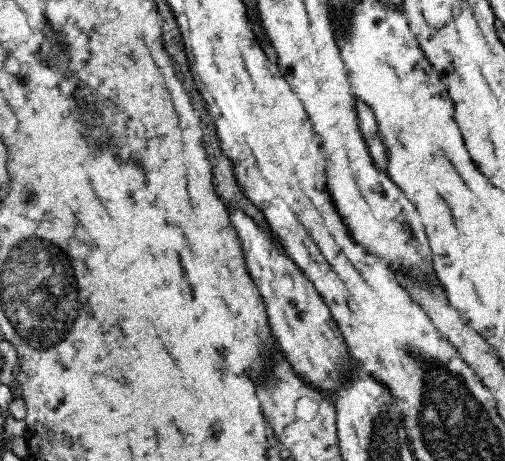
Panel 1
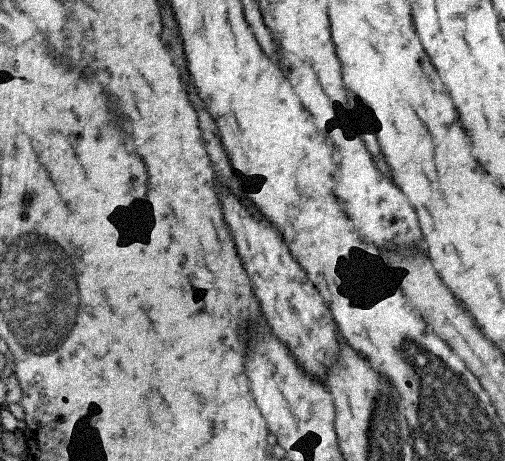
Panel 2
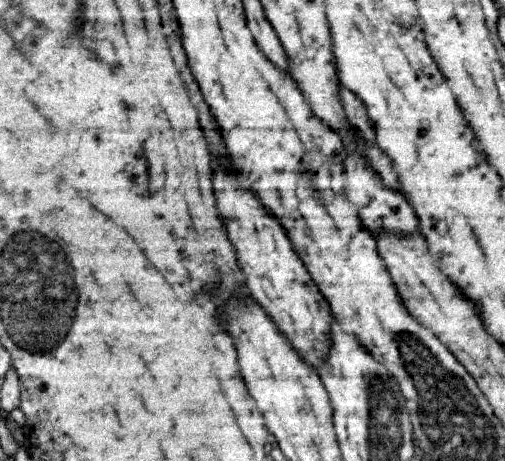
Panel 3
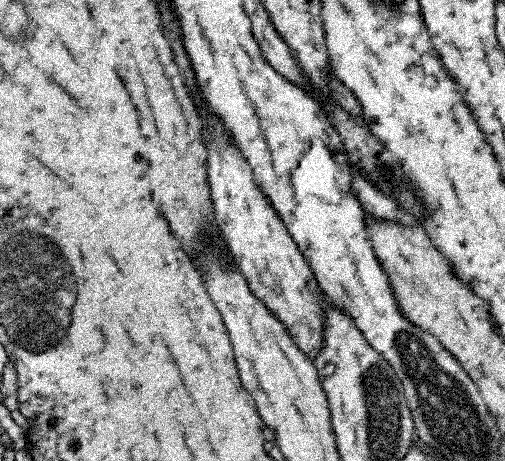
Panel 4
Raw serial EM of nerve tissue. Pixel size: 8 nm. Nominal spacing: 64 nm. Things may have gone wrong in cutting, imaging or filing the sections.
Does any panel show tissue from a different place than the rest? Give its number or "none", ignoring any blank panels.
none

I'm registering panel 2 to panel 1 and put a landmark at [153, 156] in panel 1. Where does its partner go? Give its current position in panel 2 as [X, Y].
[153, 156]

